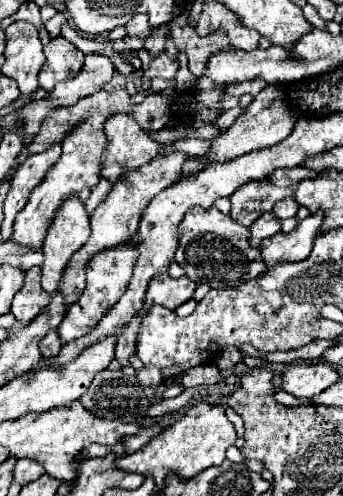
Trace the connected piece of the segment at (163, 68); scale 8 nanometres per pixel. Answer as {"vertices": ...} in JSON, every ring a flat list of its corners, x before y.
{"vertices":[[140,50,138,52,140,60,142,60,142,82,152,82,154,78,164,78,164,80,172,80,176,70,178,70,178,60,170,58,168,54,160,54,158,58,152,58,148,52]]}

